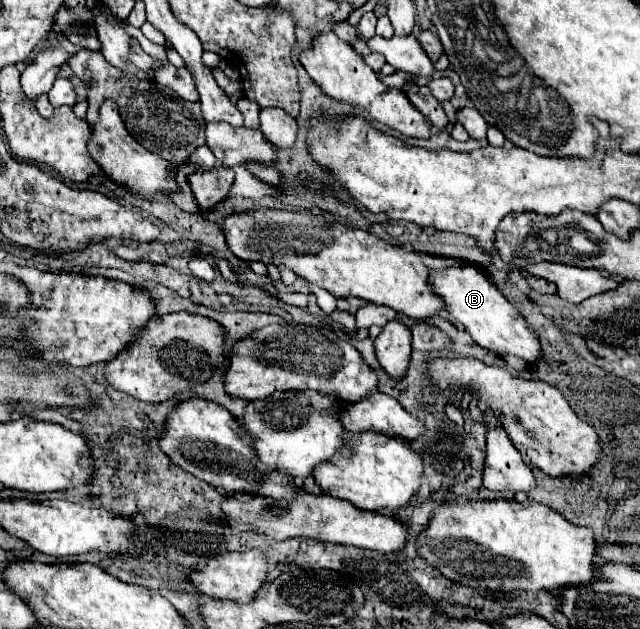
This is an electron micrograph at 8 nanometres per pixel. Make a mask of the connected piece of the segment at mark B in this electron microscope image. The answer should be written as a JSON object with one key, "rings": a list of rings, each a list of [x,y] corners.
{"rings":[[[459,264],[445,270],[431,270],[429,280],[433,292],[445,300],[445,310],[471,334],[471,338],[495,352],[495,354],[511,354],[523,358],[529,364],[543,360],[543,348],[539,336],[533,328],[527,326],[525,316],[499,292],[499,288],[487,280],[487,276],[477,270],[473,264]]]}

